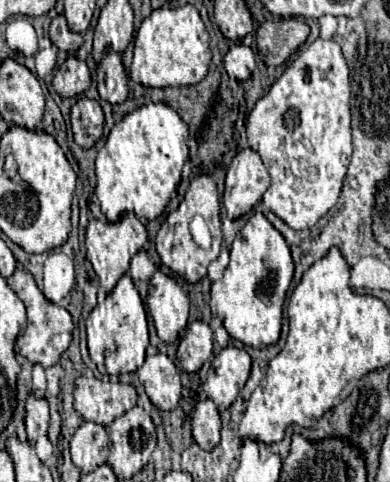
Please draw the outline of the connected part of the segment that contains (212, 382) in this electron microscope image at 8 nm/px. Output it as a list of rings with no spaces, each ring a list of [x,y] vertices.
[[[234,346],[224,348],[220,354],[214,356],[208,380],[204,382],[204,392],[208,398],[224,412],[238,396],[240,388],[244,388],[250,376],[250,356]]]

